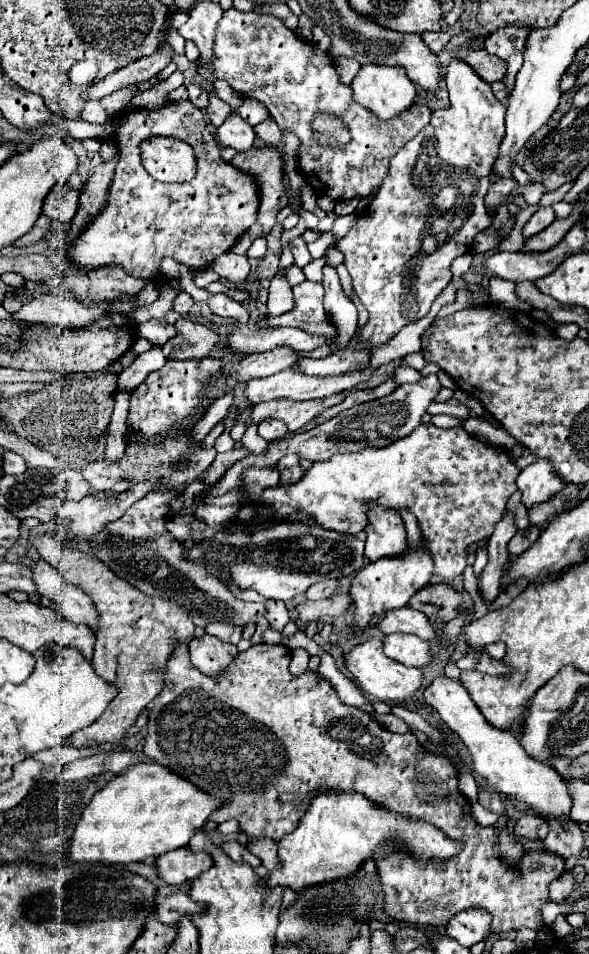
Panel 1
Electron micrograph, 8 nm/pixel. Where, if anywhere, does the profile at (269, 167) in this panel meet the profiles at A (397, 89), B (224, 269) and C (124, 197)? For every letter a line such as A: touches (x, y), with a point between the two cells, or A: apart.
A: apart
B: touches (237, 254)
C: touches (257, 195)

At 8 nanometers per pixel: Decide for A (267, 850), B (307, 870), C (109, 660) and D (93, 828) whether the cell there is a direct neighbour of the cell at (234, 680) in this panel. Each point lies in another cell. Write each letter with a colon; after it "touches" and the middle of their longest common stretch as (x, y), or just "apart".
A: touches (264, 837)
B: touches (406, 816)
C: touches (165, 672)
D: touches (190, 783)

